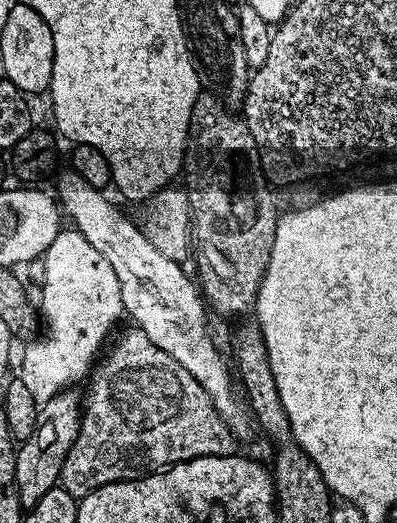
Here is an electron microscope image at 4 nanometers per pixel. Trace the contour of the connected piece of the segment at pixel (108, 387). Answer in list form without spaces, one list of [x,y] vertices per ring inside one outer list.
[[[132,327],[102,361],[91,370],[92,386],[82,405],[78,439],[74,447],[70,447],[60,472],[62,488],[71,497],[79,499],[115,481],[131,481],[149,471],[193,461],[195,457],[227,457],[235,450],[232,448],[238,444],[237,438],[214,407],[210,395],[206,395],[202,383],[198,383],[182,363],[154,347],[140,328]]]

